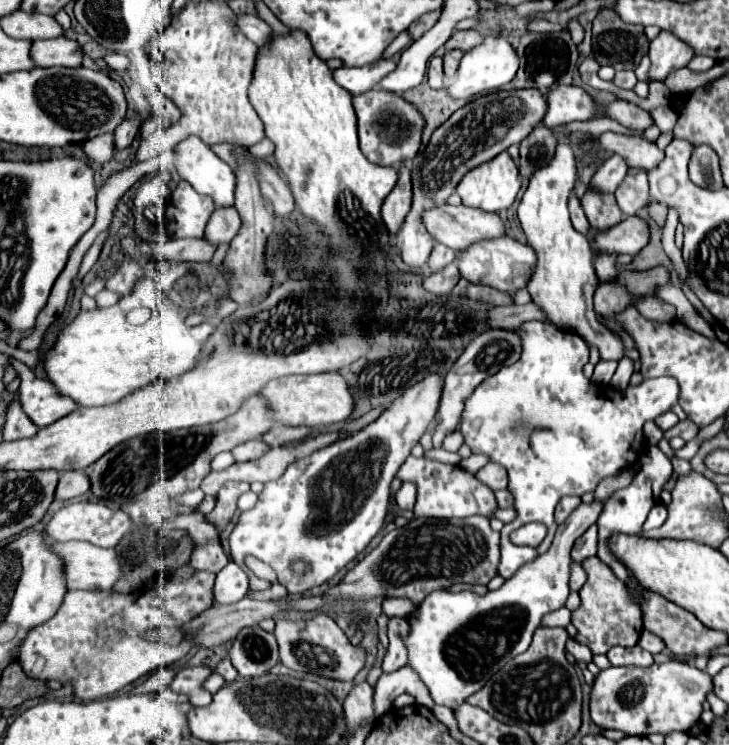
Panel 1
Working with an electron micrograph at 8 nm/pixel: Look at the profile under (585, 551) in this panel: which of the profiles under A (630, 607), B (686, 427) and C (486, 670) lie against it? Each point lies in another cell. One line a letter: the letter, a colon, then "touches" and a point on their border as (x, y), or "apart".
A: touches (588, 557)
B: apart
C: touches (575, 541)

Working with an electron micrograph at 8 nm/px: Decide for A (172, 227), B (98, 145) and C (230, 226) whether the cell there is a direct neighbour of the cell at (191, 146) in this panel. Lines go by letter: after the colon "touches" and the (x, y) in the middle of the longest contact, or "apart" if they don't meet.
A: touches (197, 191)
B: apart
C: touches (224, 206)

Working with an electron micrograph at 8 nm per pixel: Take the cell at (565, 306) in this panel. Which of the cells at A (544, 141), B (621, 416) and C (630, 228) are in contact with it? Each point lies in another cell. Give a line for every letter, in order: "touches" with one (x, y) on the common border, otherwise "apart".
A: touches (549, 161)
B: touches (568, 331)
C: touches (591, 247)

